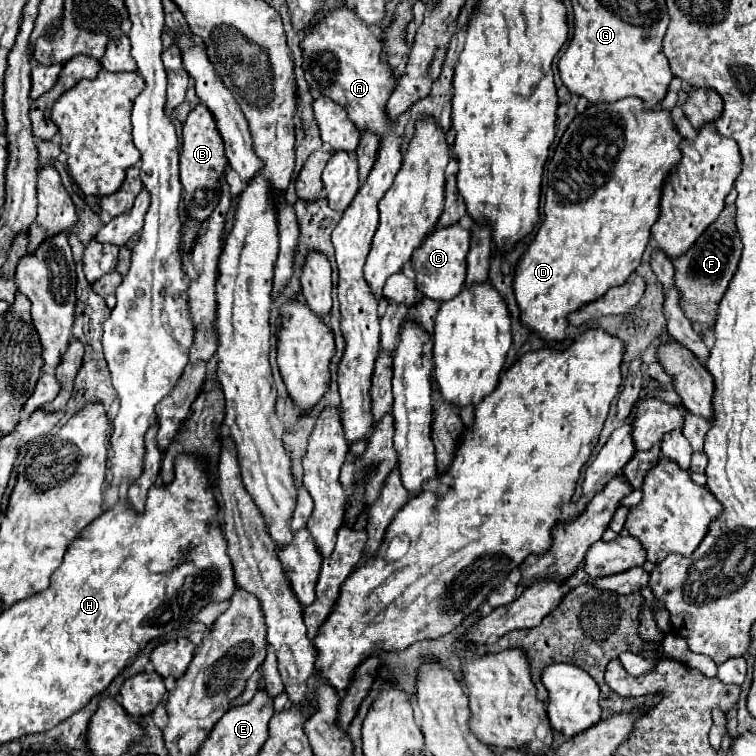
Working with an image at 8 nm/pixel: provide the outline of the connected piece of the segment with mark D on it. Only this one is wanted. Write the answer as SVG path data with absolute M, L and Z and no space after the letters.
M626 97L616 103L608 103L608 105L590 105L582 115L578 115L570 123L560 145L554 151L552 163L548 163L548 171L546 171L548 173L548 189L546 189L546 199L544 199L544 221L542 221L538 233L534 235L534 241L528 245L528 249L520 257L516 271L514 271L514 295L516 295L518 309L520 309L520 321L524 327L528 327L532 333L536 333L544 341L562 341L566 337L568 315L572 311L584 307L586 303L600 299L608 289L622 285L630 277L630 273L636 271L636 267L640 265L642 253L648 245L650 227L654 225L654 221L660 215L662 183L664 183L666 175L672 171L672 167L680 161L680 149L678 149L680 141L682 141L682 137L674 129L670 113L668 111L644 111L642 101L638 97Z

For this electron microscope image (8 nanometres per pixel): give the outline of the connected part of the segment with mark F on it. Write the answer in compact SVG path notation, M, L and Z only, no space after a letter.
M726 205L720 217L698 237L698 241L682 257L672 259L676 271L674 285L680 291L680 309L690 319L692 327L698 331L700 337L704 337L714 327L718 303L724 291L728 289L728 283L732 281L740 261L742 245L740 245L738 229L734 227L734 219L736 219L734 215L736 215L736 207Z

